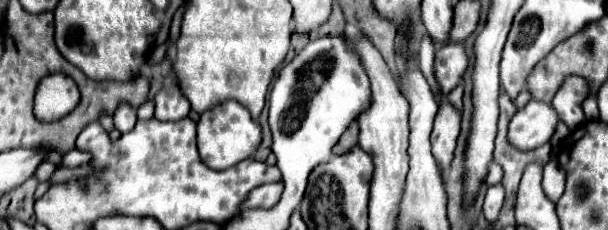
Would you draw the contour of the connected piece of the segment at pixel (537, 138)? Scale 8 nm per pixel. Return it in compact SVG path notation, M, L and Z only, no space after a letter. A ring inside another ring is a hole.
M530 100L508 124L508 142L518 150L534 150L550 140L558 114L544 102Z

